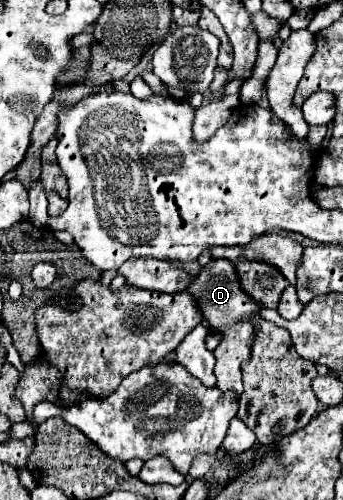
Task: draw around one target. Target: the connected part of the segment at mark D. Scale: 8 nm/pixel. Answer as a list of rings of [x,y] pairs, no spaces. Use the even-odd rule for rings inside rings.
[[[213,258],[205,264],[199,274],[187,286],[187,292],[195,298],[197,308],[203,314],[203,320],[209,322],[209,330],[221,338],[219,346],[213,350],[215,362],[215,376],[219,390],[235,390],[237,394],[243,392],[241,382],[241,364],[251,358],[251,344],[257,338],[257,326],[261,320],[263,304],[255,302],[243,288],[235,264],[225,258]],[[249,316],[249,318],[243,318]]]

